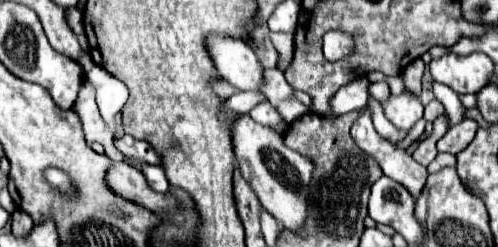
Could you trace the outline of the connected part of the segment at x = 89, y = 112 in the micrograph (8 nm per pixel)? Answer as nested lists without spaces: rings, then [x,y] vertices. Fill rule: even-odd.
[[[85,78],[79,90],[79,98],[76,99],[72,109],[78,114],[85,140],[88,144],[100,143],[105,150],[111,150],[114,146],[112,133],[105,124],[95,99],[95,90],[89,88],[91,82]]]

